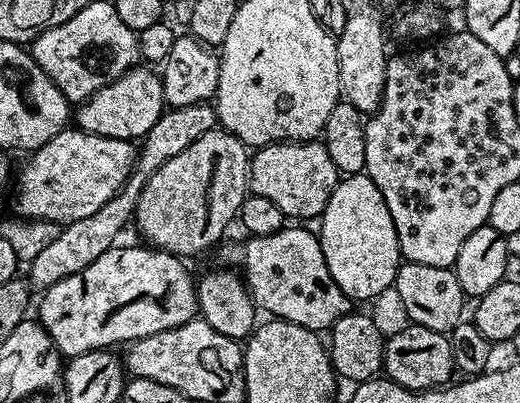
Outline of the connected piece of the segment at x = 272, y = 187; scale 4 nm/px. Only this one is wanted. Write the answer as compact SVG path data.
M321 141L270 143L267 147L257 148L250 156L249 190L260 197L268 197L268 201L276 201L278 208L294 221L317 220L339 182L340 173L336 165L332 165L332 157L328 157L328 149Z

